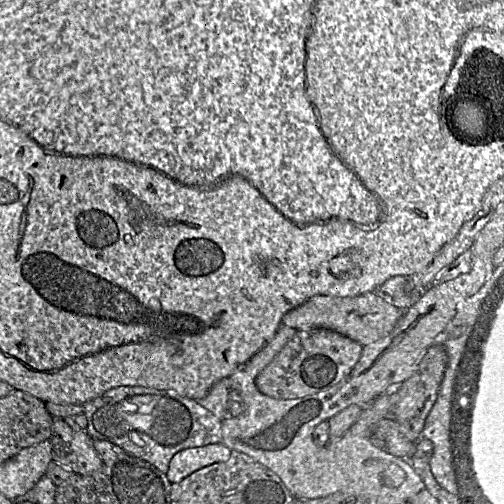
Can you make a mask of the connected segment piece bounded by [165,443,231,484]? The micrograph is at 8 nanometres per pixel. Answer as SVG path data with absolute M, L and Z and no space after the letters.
M222 443L184 449L172 457L165 474L172 484L178 483L201 468L227 461L230 455L231 450Z

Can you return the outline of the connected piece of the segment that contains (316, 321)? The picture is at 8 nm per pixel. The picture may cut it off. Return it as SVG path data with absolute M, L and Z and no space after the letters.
M366 292L354 297L316 295L288 311L281 323L297 331L327 328L366 346L388 335L404 311L385 301L376 292Z

